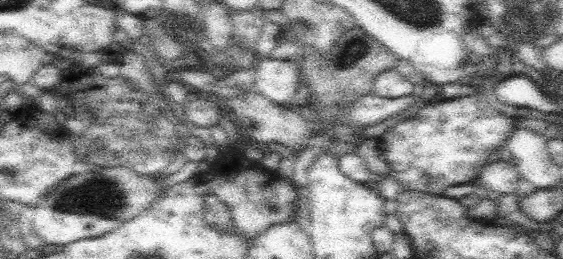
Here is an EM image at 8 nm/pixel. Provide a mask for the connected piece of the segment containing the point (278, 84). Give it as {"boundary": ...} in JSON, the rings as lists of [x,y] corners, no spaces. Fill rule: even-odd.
{"boundary":[[[261,60],[255,74],[255,88],[279,105],[287,106],[296,98],[300,68],[283,60]]]}

